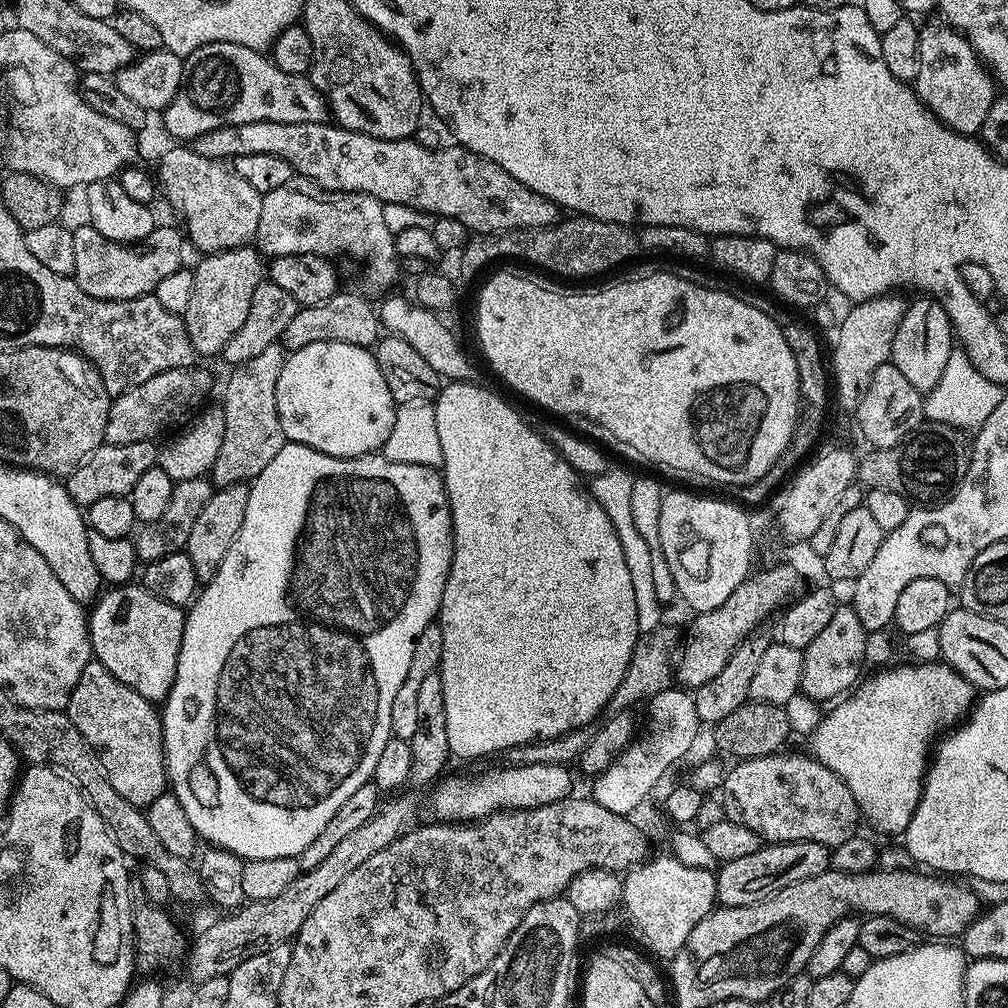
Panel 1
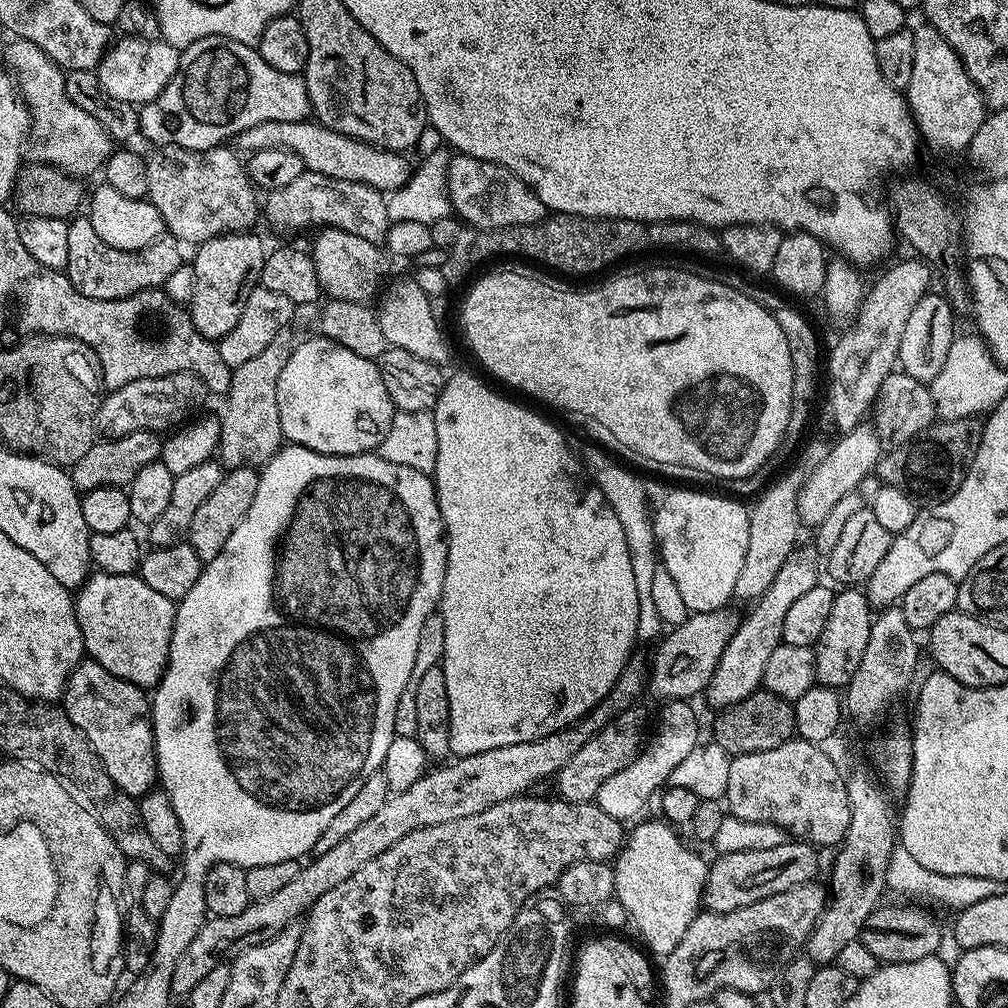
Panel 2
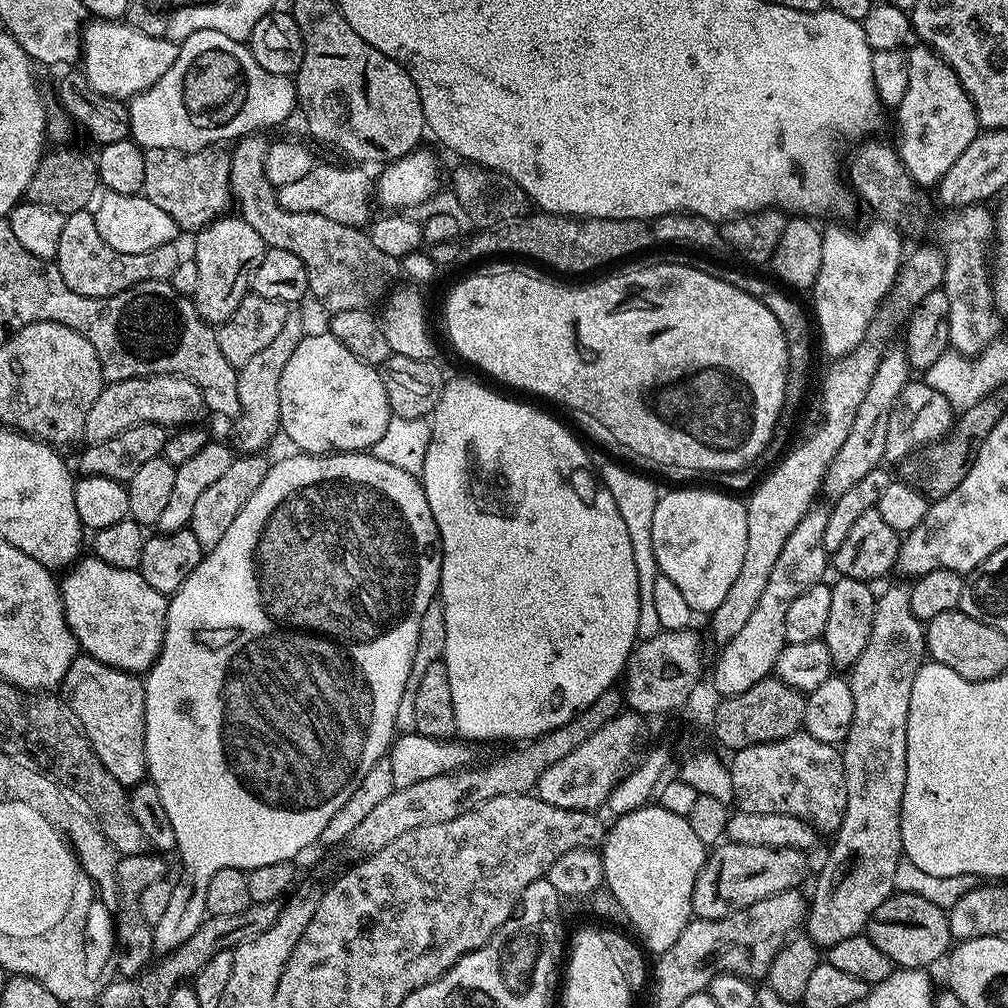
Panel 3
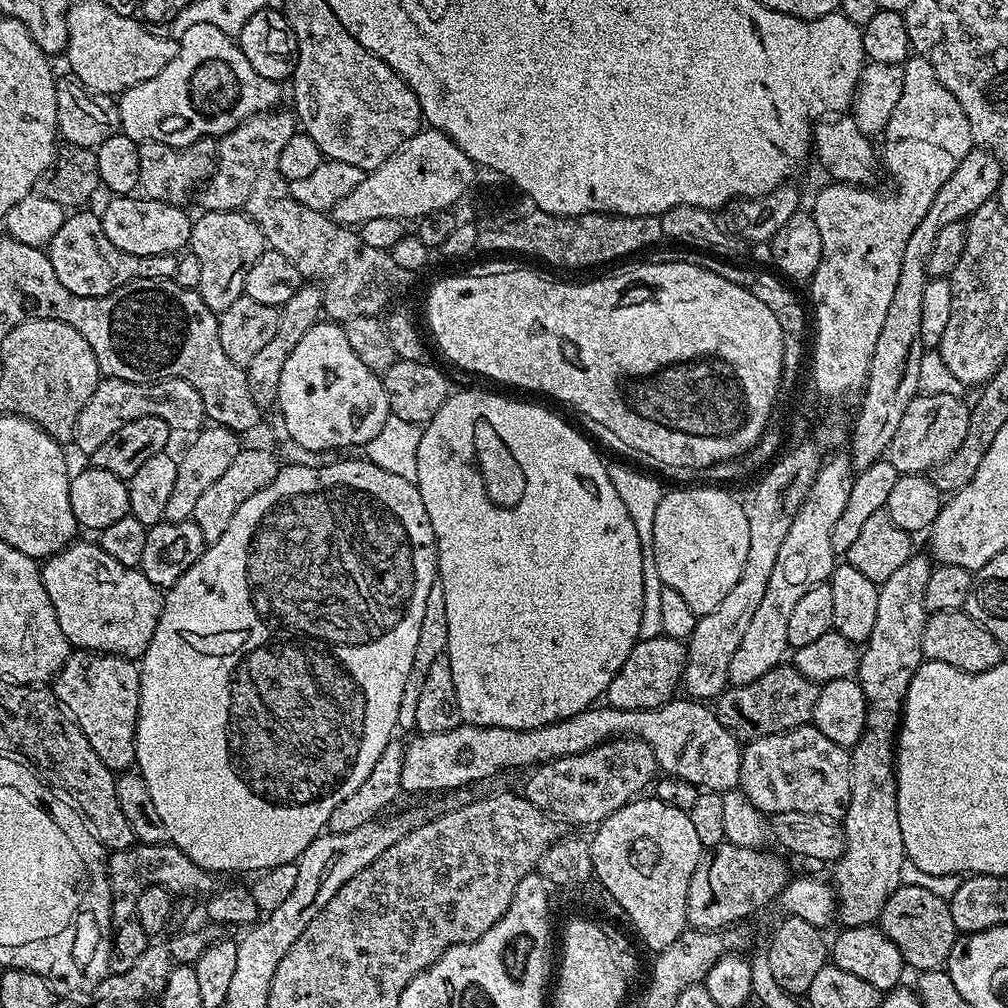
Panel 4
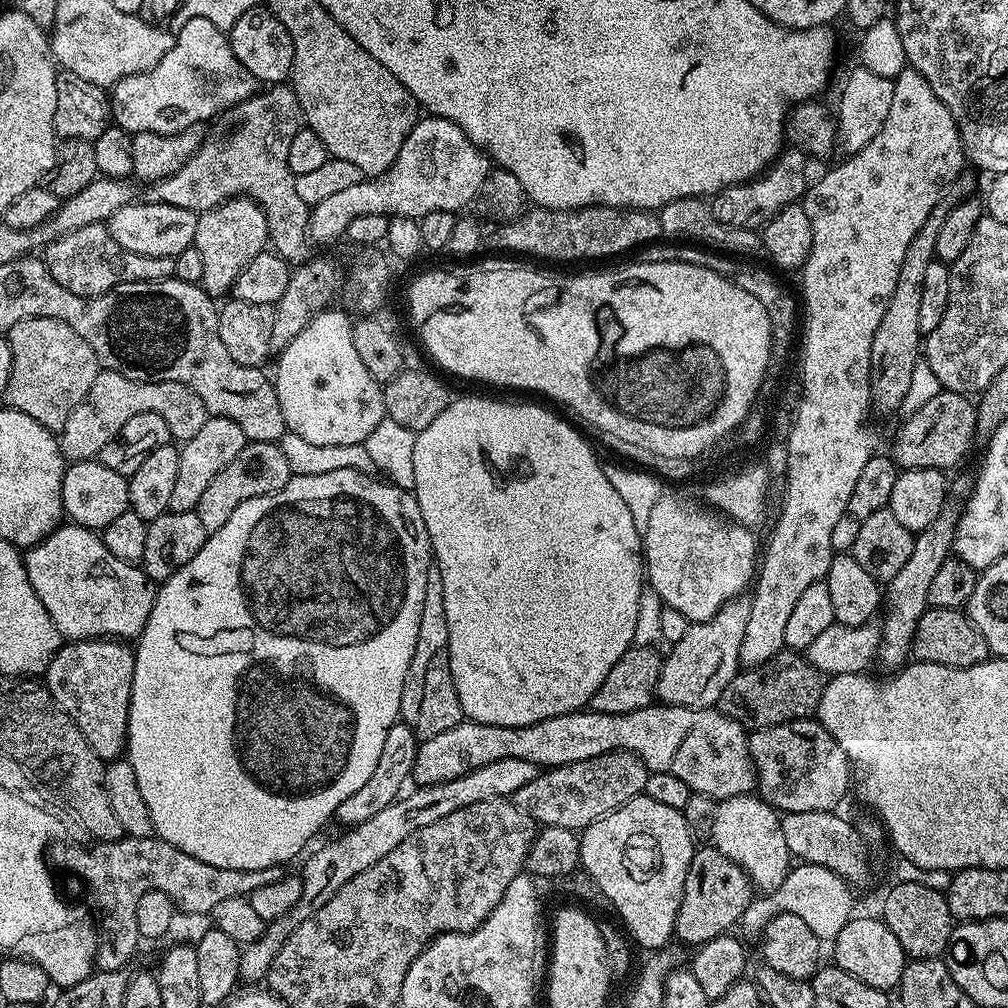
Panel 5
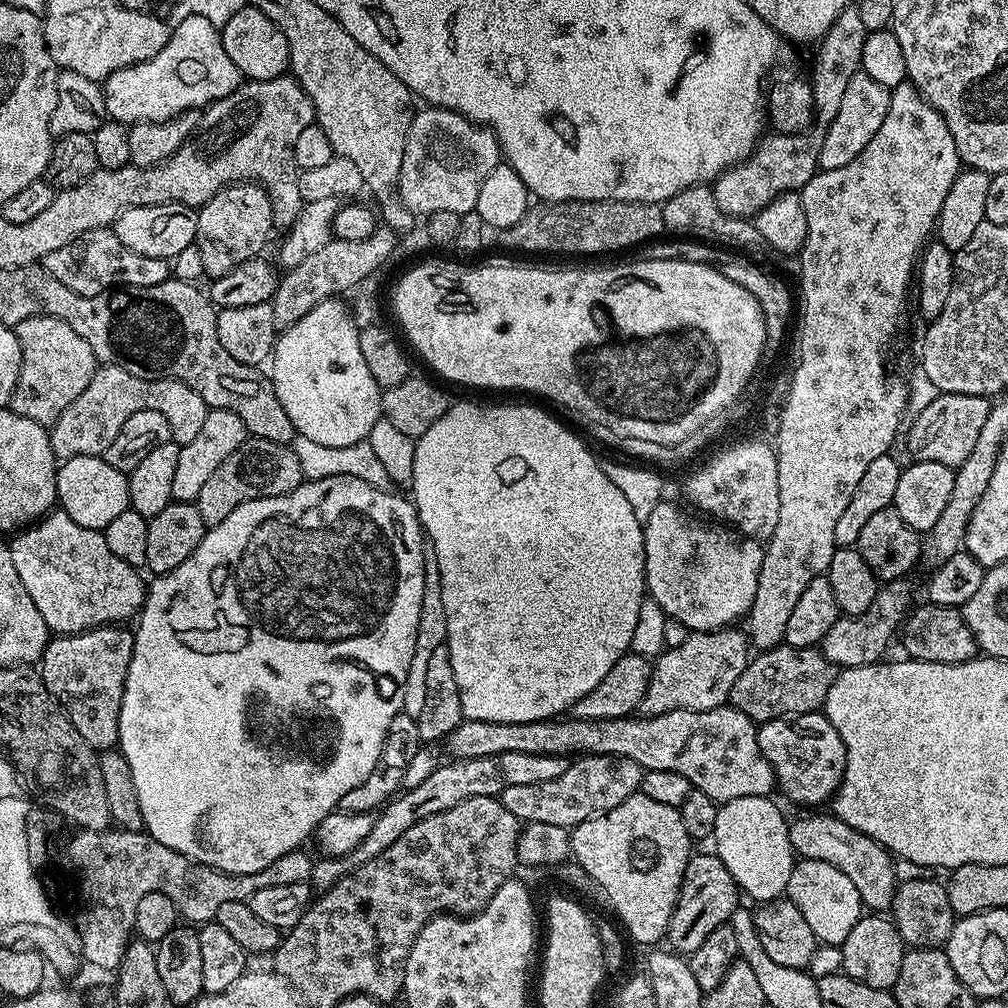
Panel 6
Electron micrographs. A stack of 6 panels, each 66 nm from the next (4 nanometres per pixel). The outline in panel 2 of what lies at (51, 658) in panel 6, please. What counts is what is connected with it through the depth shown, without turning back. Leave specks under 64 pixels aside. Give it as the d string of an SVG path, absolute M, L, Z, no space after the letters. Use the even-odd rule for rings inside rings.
M85 658L70 674L62 707L70 722L90 742L106 774L114 778L114 786L134 798L145 796L157 787L156 743L145 689L110 674L97 660Z

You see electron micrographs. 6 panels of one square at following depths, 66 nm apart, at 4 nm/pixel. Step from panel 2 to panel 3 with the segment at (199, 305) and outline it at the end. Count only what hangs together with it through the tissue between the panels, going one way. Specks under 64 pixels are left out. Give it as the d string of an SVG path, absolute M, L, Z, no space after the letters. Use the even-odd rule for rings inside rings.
M225 214L219 220L211 220L196 236L194 259L198 266L198 290L194 297L200 317L208 324L219 326L234 314L238 302L247 296L252 287L254 270L262 262L266 251L264 239L239 215Z

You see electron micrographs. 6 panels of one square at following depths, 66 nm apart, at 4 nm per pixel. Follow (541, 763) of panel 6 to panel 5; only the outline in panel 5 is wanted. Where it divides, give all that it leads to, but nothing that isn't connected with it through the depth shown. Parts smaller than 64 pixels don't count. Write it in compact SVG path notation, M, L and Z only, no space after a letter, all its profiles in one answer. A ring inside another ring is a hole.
M498 758L498 762L486 762L486 766L478 766L478 770L462 774L458 778L450 778L446 782L437 784L425 784L413 787L413 792L401 795L386 810L378 810L374 818L366 818L366 822L351 825L341 834L337 840L324 844L304 864L304 872L300 876L302 882L302 898L293 906L290 915L283 916L281 920L273 920L267 925L262 934L252 944L243 945L240 954L240 979L247 982L260 982L267 977L272 969L274 958L278 950L284 944L285 938L292 933L294 925L300 924L306 918L310 918L354 874L362 874L362 870L370 870L374 862L386 858L394 846L406 842L414 830L422 830L422 826L430 826L430 822L438 822L438 818L446 818L446 814L454 814L454 810L462 810L462 806L470 806L474 802L486 802L487 800L502 800L510 798L526 782L534 782L538 775L538 769L534 762L526 762L526 758ZM409 795L409 796L408 796Z

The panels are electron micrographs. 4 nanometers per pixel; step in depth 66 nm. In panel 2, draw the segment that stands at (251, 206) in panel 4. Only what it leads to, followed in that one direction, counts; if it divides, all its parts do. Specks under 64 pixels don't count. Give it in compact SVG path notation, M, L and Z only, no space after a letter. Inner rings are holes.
M323 227L313 236L316 237L312 240L310 255L314 261L321 293L328 300L363 304L371 301L371 296L375 297L381 291L390 260L379 243L358 238L356 234L337 228Z

